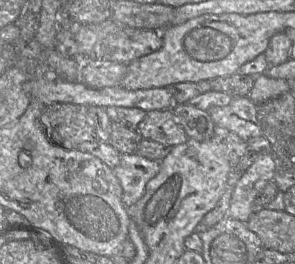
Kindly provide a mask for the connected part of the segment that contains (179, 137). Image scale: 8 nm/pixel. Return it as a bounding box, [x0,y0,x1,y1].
[137,109,189,146]

